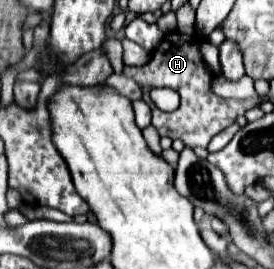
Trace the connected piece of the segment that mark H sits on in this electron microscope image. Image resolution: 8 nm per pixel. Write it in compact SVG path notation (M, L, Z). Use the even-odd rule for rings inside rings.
M173 32L169 36L163 38L163 42L155 48L149 64L141 66L141 68L131 68L125 66L123 74L127 78L133 78L141 90L143 90L143 100L151 106L153 110L153 126L157 128L160 137L168 136L169 138L179 138L185 142L185 146L195 148L195 146L203 146L207 148L207 144L211 142L211 138L215 134L219 134L221 130L225 130L227 126L231 126L235 122L237 116L245 114L249 108L257 106L257 100L225 100L215 96L209 90L209 82L211 82L211 74L207 72L207 66L203 64L203 58L199 54L199 42L193 40L191 36ZM153 86L167 86L173 88L175 92L179 92L181 96L181 106L175 112L161 112L149 98L149 90Z

